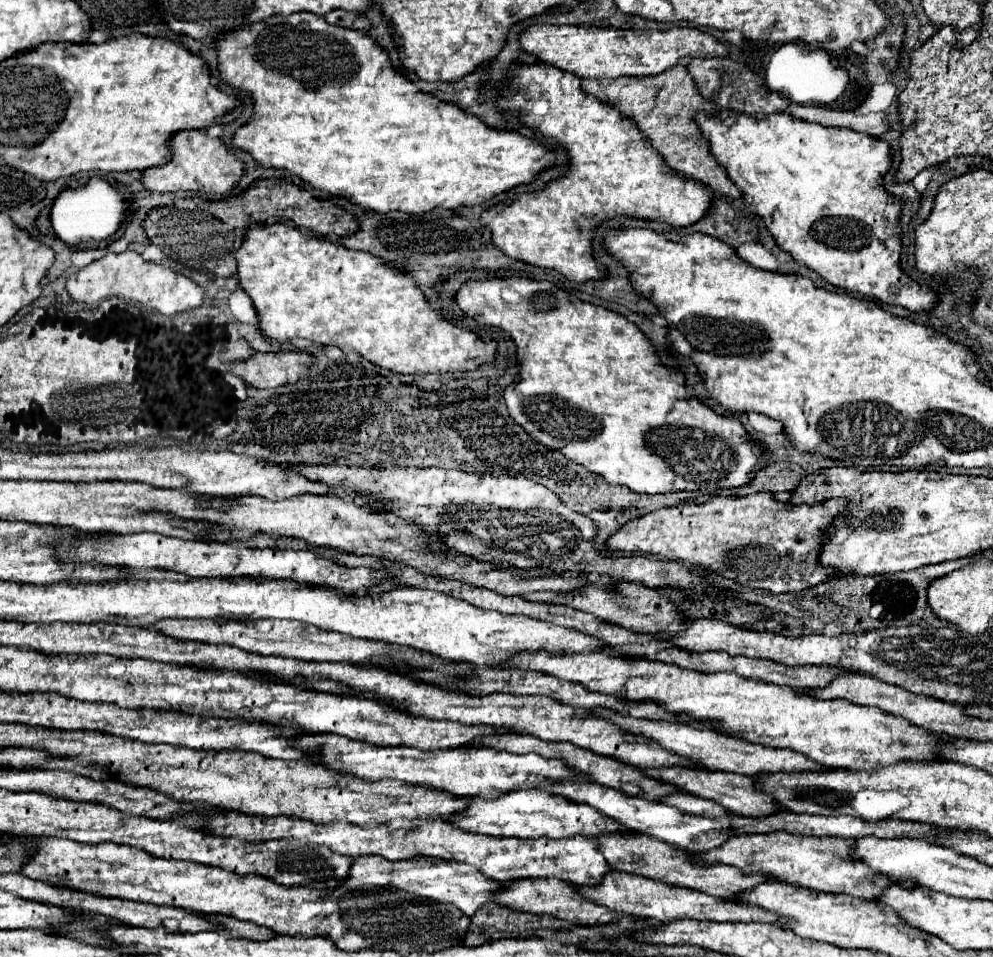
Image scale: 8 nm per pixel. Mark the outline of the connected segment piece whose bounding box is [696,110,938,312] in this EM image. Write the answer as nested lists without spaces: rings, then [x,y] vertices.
[[[722,110],[720,114],[716,116],[708,116],[708,114],[698,114],[696,116],[696,122],[702,130],[702,134],[710,140],[710,146],[712,146],[712,154],[714,158],[728,170],[728,176],[730,180],[744,192],[744,202],[746,206],[760,214],[762,220],[766,222],[766,228],[770,230],[770,234],[776,238],[778,246],[782,250],[786,250],[788,254],[794,256],[796,262],[800,262],[802,266],[808,266],[810,270],[818,272],[826,282],[830,282],[832,286],[838,286],[838,288],[844,288],[848,292],[856,292],[856,294],[862,294],[862,296],[868,296],[868,298],[876,298],[880,302],[886,302],[886,304],[896,304],[896,306],[904,306],[912,312],[922,312],[922,310],[934,310],[936,304],[938,304],[938,294],[936,292],[924,292],[920,288],[918,282],[914,282],[902,268],[900,268],[900,252],[902,252],[902,232],[900,232],[900,214],[902,214],[902,204],[904,200],[898,198],[898,196],[892,196],[892,194],[886,194],[884,190],[884,174],[890,170],[892,166],[892,152],[890,152],[890,144],[882,138],[874,138],[874,136],[868,136],[866,132],[854,132],[854,130],[848,130],[848,128],[826,128],[822,124],[810,124],[810,122],[804,122],[804,120],[794,120],[792,116],[780,112],[780,114],[770,114],[770,116],[764,116],[764,114],[738,114],[738,112],[732,112],[732,110]]]

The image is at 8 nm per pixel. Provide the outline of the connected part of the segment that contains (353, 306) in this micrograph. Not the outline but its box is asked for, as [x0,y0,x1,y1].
[236,224,498,374]

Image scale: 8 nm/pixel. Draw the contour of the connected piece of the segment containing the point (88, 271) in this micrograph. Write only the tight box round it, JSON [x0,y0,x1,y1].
[66,250,206,316]

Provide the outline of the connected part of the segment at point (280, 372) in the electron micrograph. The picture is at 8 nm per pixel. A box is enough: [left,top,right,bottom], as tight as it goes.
[234,350,312,388]

